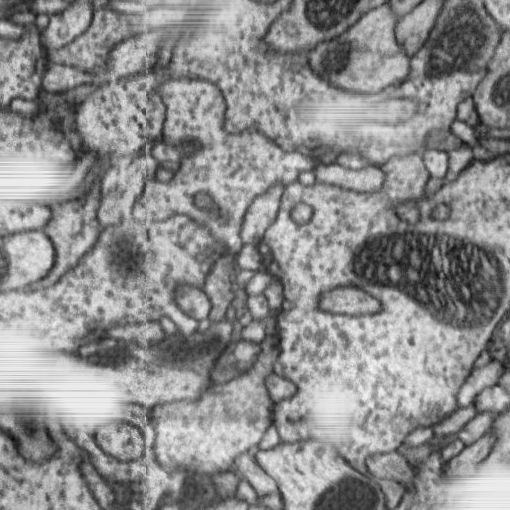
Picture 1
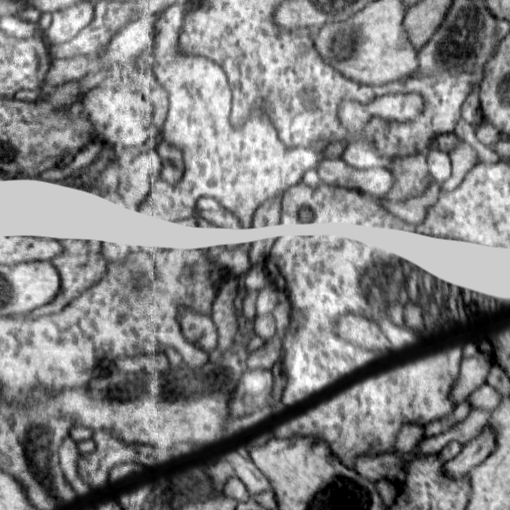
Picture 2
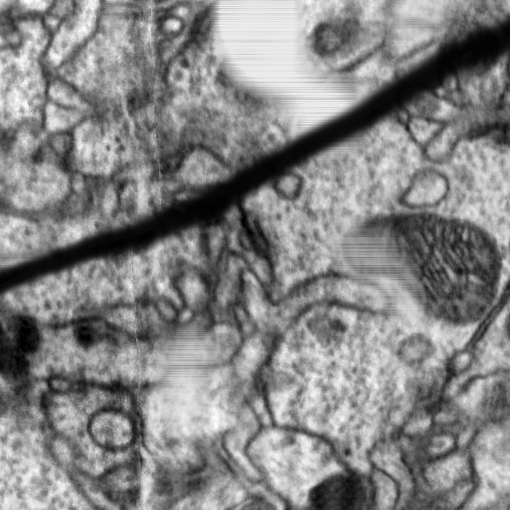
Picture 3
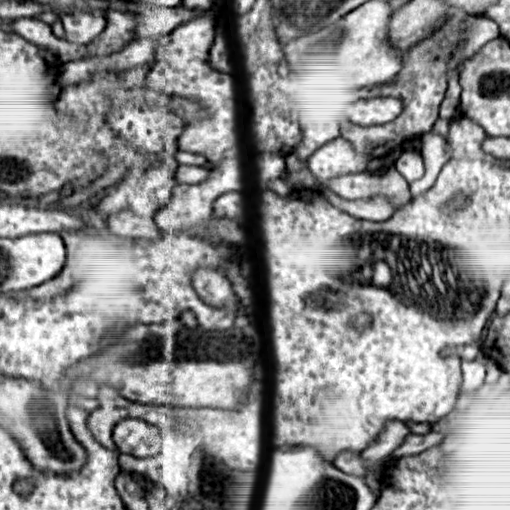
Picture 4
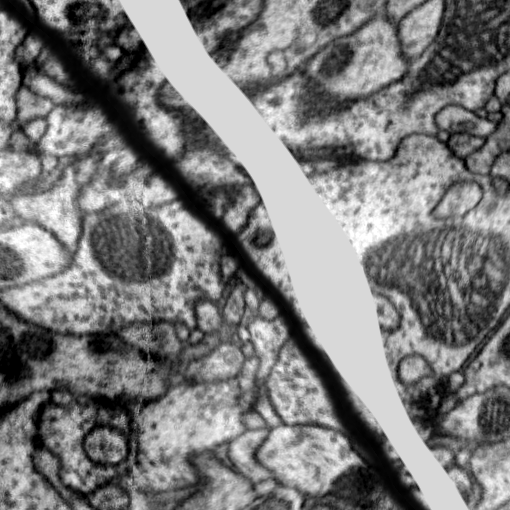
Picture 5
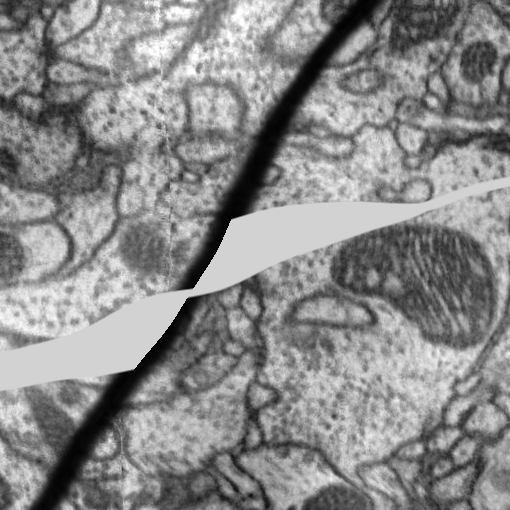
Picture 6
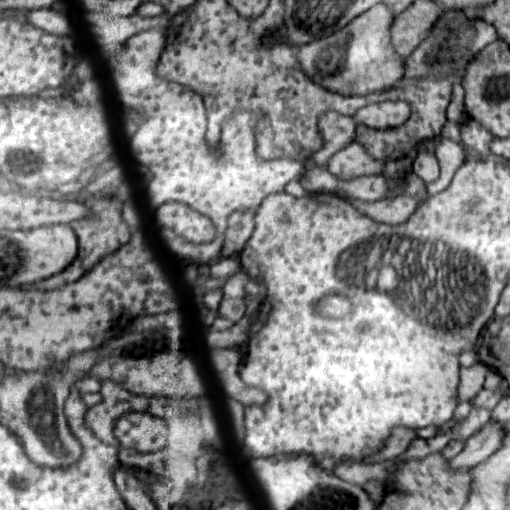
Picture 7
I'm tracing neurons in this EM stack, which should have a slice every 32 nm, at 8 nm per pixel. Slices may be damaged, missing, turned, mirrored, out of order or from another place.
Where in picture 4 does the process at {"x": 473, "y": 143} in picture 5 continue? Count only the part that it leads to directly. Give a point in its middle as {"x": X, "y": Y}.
{"x": 410, "y": 165}

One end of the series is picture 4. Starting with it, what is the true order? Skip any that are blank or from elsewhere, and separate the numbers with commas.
4, 7, 2, 1, 6, 3, 5

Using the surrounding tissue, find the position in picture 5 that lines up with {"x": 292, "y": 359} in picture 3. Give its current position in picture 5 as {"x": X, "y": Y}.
{"x": 293, "y": 367}

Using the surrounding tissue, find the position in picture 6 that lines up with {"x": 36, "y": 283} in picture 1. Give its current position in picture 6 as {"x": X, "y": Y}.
{"x": 49, "y": 275}

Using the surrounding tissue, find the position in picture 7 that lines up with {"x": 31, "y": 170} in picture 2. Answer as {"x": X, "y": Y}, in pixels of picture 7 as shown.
{"x": 52, "y": 182}

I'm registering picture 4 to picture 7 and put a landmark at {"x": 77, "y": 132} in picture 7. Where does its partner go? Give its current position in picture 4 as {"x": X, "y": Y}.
{"x": 60, "y": 141}

